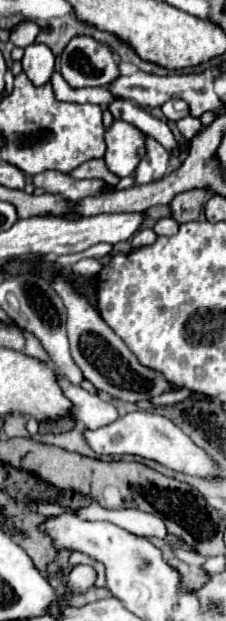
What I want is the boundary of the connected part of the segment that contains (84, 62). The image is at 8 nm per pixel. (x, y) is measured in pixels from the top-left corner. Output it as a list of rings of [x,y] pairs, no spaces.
[[[88,35],[72,37],[60,55],[60,73],[72,89],[108,87],[120,69],[108,43]]]

